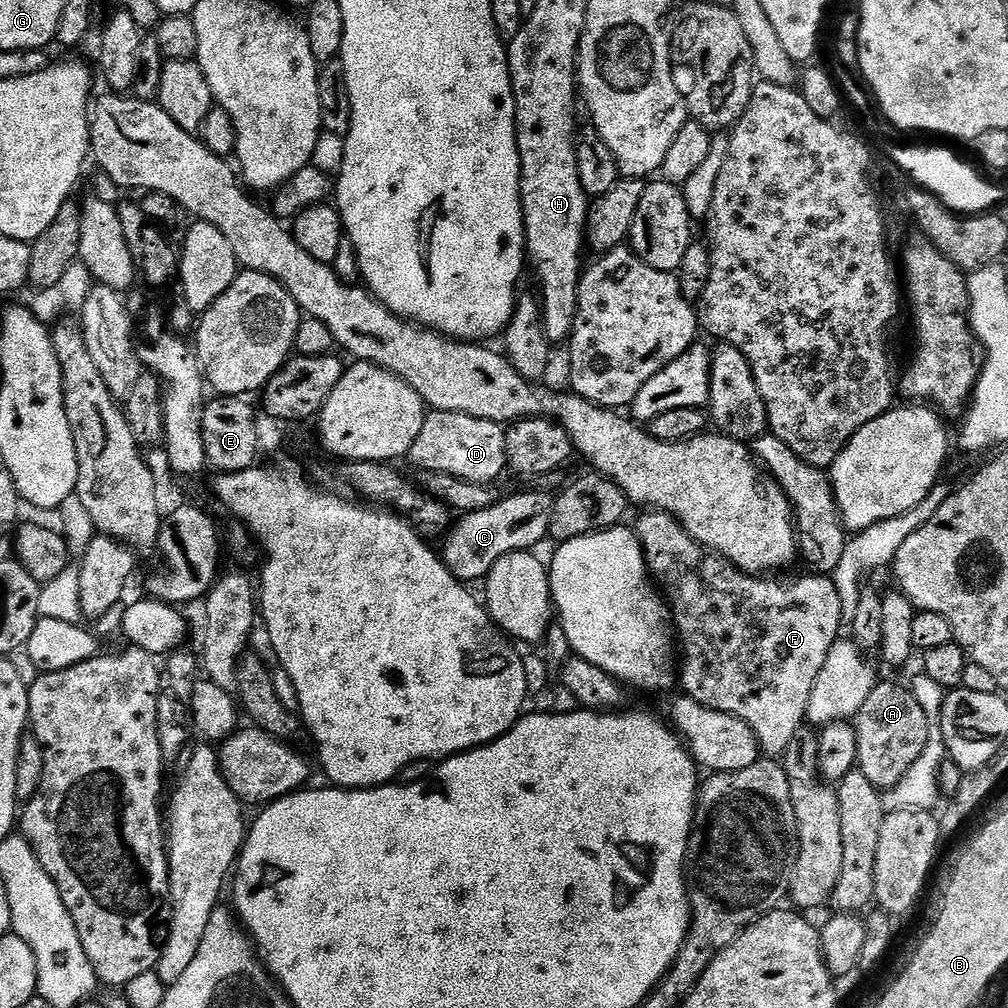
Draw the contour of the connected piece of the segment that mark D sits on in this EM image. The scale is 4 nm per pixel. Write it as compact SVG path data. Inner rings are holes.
M429 411L422 422L422 434L410 446L406 460L420 472L444 476L448 480L465 480L471 484L492 484L508 464L508 451L501 425L467 416L461 412Z

